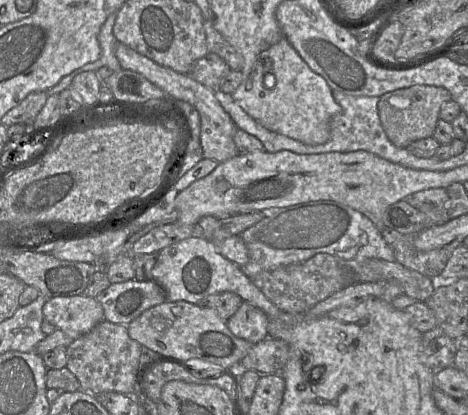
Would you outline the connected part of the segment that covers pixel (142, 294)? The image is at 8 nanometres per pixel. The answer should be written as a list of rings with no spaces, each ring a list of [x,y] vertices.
[[[132,279],[111,284],[95,298],[103,307],[105,320],[128,325],[145,310],[166,301],[166,294],[153,279]]]

